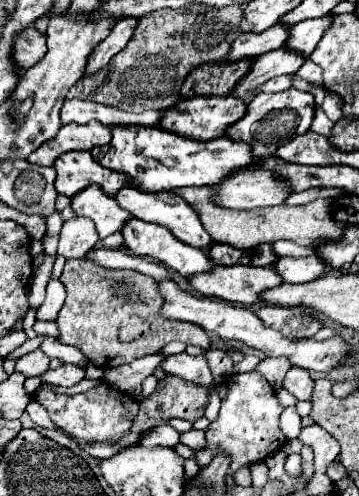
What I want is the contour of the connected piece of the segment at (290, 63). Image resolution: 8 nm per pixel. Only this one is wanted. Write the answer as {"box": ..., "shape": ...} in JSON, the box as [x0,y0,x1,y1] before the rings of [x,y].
{"box":[232,48,304,98],"shape":[[[284,48],[262,54],[260,58],[254,58],[248,74],[244,78],[240,78],[240,82],[236,82],[236,90],[232,90],[232,96],[246,98],[252,90],[260,88],[270,78],[298,72],[298,68],[302,64],[304,64],[304,58],[300,54],[284,50]]]}

